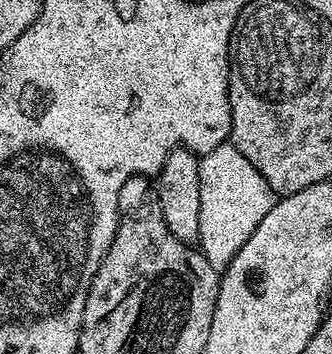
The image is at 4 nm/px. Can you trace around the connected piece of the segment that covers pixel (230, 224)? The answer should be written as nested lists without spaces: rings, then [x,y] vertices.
[[[230,141],[218,145],[218,149],[214,149],[209,155],[199,156],[199,161],[202,209],[198,212],[198,247],[204,252],[212,268],[223,273],[238,249],[242,249],[242,245],[250,241],[250,233],[258,229],[258,221],[262,221],[262,217],[270,213],[274,192],[266,177],[262,177],[262,173],[258,173],[258,169],[254,169],[254,165],[250,165],[250,161],[246,161],[246,157],[242,157],[242,153],[238,153],[238,149]]]

